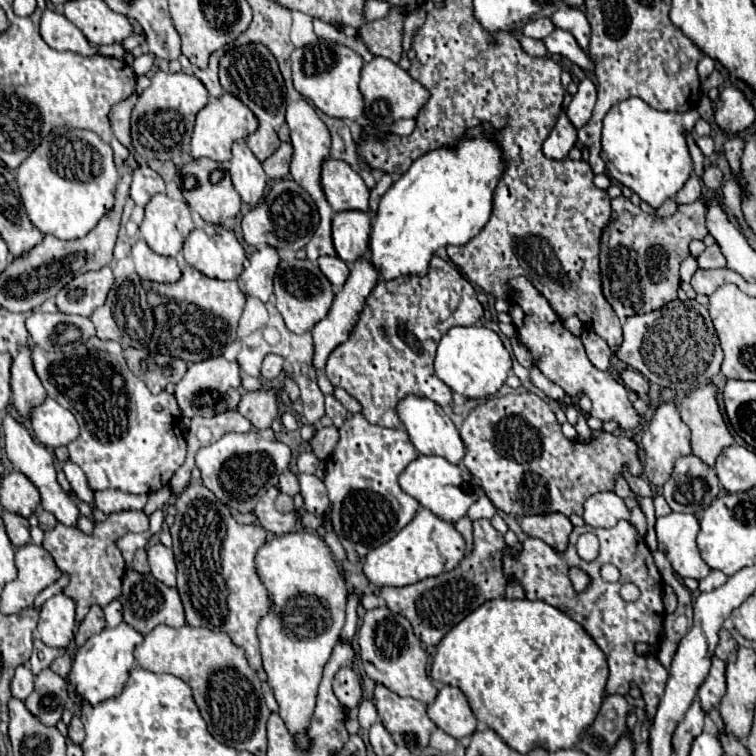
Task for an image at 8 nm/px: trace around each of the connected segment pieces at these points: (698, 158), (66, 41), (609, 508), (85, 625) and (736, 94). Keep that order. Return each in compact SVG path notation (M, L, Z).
M688 130L686 132L686 140L688 140L688 148L690 148L690 156L692 156L692 164L694 164L694 174L698 174L698 176L702 176L702 170L704 170L704 154L702 154L702 150L698 148L698 144L696 144L696 136L694 136L694 132L692 130Z
M44 10L40 20L40 34L54 50L72 50L82 56L96 54L96 48L84 38L84 34L58 10Z
M600 492L584 502L584 520L594 528L612 528L618 520L630 520L630 510L614 492Z
M92 606L88 616L82 620L82 624L78 626L78 632L76 632L76 644L82 646L82 642L86 642L86 638L102 632L106 628L106 620L104 620L104 614L100 610L100 606Z
M724 88L720 92L720 98L716 100L716 112L714 112L716 124L726 134L742 134L746 132L754 122L754 108L744 98L744 94L736 88Z

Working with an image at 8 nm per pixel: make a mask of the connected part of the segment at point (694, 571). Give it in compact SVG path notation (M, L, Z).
M670 512L668 516L656 520L658 550L666 554L680 578L702 580L710 572L710 566L702 560L696 546L698 530L700 524L694 514Z

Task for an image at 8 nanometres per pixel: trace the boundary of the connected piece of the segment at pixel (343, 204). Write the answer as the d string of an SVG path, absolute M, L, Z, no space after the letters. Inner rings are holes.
M326 158L326 162L322 162L320 182L326 194L326 200L330 202L334 212L368 210L370 190L360 178L360 174L354 172L344 160Z

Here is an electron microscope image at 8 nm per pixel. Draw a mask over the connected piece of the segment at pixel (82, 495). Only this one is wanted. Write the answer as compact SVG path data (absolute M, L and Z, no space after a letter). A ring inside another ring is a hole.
M68 460L68 462L64 464L64 474L66 474L66 478L70 480L70 484L72 484L78 500L82 500L82 502L86 502L86 504L92 504L92 502L94 502L94 492L88 488L84 472L82 472L76 464L72 464L72 462Z

